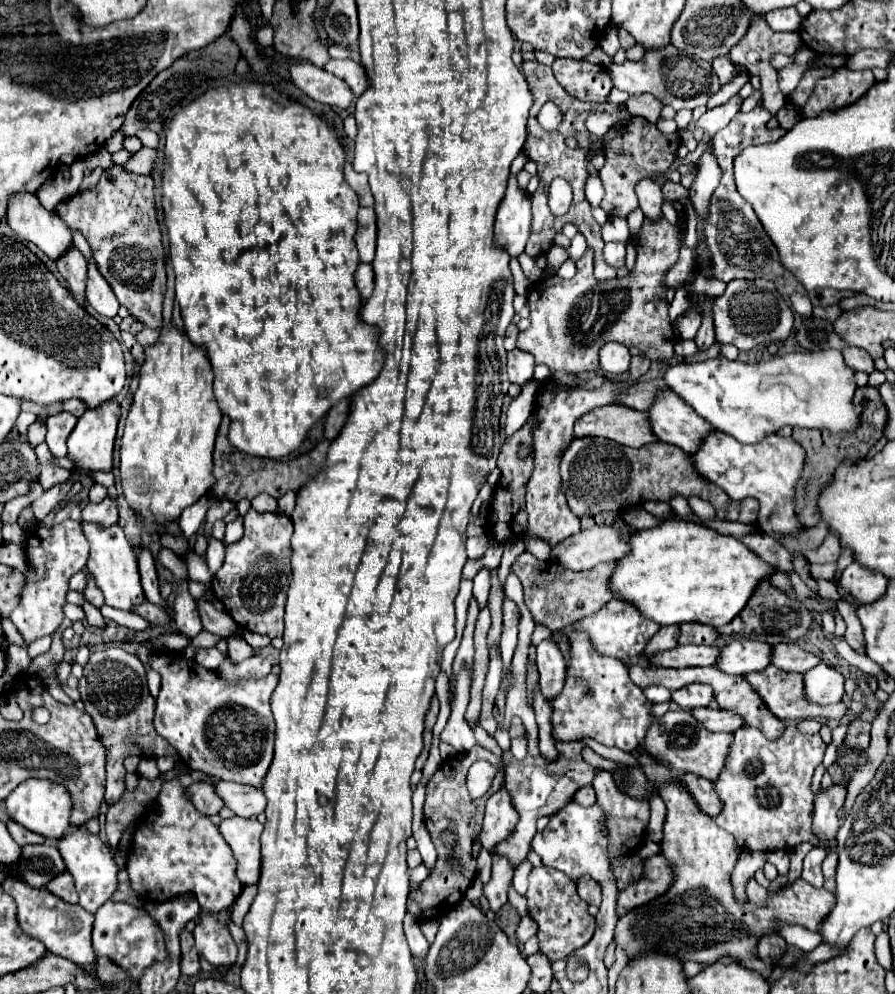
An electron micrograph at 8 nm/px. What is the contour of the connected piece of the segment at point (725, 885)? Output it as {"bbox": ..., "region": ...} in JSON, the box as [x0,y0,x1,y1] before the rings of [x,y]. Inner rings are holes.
{"bbox":[614,783,834,977],"region":[[[676,783],[664,785],[660,789],[660,797],[664,799],[666,809],[668,809],[666,821],[664,821],[664,837],[660,841],[660,853],[670,863],[670,869],[674,875],[672,885],[668,887],[668,891],[664,895],[656,897],[654,901],[650,901],[642,907],[636,907],[636,909],[628,911],[626,915],[618,917],[616,931],[614,931],[616,949],[624,949],[628,955],[628,961],[634,961],[642,953],[666,953],[666,955],[678,959],[680,963],[696,961],[702,965],[712,965],[722,957],[732,957],[732,959],[740,961],[744,967],[754,969],[754,971],[762,973],[764,977],[768,977],[770,969],[766,965],[762,965],[756,955],[758,941],[766,935],[778,933],[778,929],[782,925],[802,925],[808,931],[816,931],[818,919],[822,919],[822,915],[826,915],[826,911],[830,911],[830,907],[834,905],[834,893],[830,893],[826,889],[814,889],[804,879],[796,879],[794,883],[788,883],[788,885],[780,887],[778,891],[768,893],[768,905],[764,905],[764,907],[758,907],[750,901],[740,903],[734,897],[734,887],[732,887],[732,879],[730,879],[740,853],[734,837],[730,833],[722,831],[708,815],[702,815],[698,811],[698,807],[694,807],[692,799],[686,797],[686,791],[682,791]]]}

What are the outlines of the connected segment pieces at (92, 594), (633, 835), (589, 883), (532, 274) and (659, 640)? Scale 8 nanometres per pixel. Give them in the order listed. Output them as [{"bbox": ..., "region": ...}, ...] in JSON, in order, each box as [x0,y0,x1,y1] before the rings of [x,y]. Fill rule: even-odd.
[{"bbox":[82,567,104,607],"region":[[[84,567],[82,571],[86,573],[86,589],[84,589],[84,595],[86,595],[86,599],[88,599],[92,605],[96,605],[96,607],[102,607],[102,605],[104,605],[104,599],[102,599],[102,593],[100,593],[100,589],[96,587],[96,581],[94,581],[94,577],[88,573],[88,569],[86,569],[86,567]]]},{"bbox":[592,771,650,859],"region":[[[598,771],[592,783],[596,797],[598,797],[598,807],[606,813],[606,829],[608,829],[608,857],[616,859],[624,853],[628,853],[628,839],[630,843],[640,843],[646,827],[648,827],[648,817],[650,817],[650,807],[646,799],[636,799],[630,797],[628,793],[620,791],[618,785],[614,783],[614,777],[608,771]]]},{"bbox":[578,877,600,905],"region":[[[582,877],[578,879],[578,893],[580,897],[586,901],[586,903],[594,903],[594,905],[600,905],[600,885],[592,879],[592,877]]]},{"bbox":[518,253,542,283],"region":[[[522,253],[522,255],[518,257],[518,261],[520,261],[520,267],[522,267],[524,275],[526,275],[532,283],[536,283],[536,281],[540,279],[540,275],[542,275],[542,269],[538,269],[536,261],[534,261],[532,257],[528,257],[526,253]]]},{"bbox":[644,625,680,655],"region":[[[666,625],[666,627],[660,627],[660,631],[650,639],[650,643],[646,645],[646,651],[644,655],[654,655],[658,651],[664,651],[664,649],[672,649],[674,645],[678,645],[678,637],[680,637],[680,625]]]}]

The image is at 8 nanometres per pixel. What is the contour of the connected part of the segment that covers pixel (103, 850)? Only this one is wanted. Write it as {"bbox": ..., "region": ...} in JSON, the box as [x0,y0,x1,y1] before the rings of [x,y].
{"bbox":[56,825,118,913],"region":[[[84,825],[64,833],[56,841],[56,847],[66,863],[66,869],[74,877],[76,891],[80,895],[80,907],[86,909],[88,913],[96,913],[96,909],[104,905],[110,899],[110,895],[116,891],[116,883],[118,883],[116,879],[118,867],[114,863],[114,855],[110,853],[110,847],[106,847],[106,843],[98,835],[92,835]]]}

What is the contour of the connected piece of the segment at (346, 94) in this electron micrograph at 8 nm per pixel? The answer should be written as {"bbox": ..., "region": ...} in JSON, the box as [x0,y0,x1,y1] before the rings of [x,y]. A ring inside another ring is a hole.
{"bbox":[290,61,354,109],"region":[[[298,61],[290,65],[290,79],[302,93],[324,105],[348,109],[348,105],[354,99],[354,95],[350,93],[350,89],[346,89],[346,83],[342,83],[342,79],[330,75],[320,67],[314,67],[308,61]]]}

